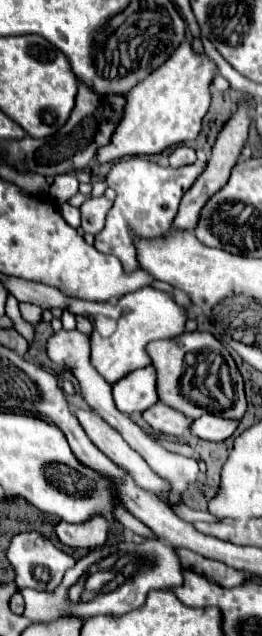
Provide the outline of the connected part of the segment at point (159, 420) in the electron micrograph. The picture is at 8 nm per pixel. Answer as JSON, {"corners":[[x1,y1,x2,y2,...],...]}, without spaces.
{"corners":[[156,402,152,408,144,410,142,418,154,428,154,432,164,434,164,436,174,436,174,438,186,436,192,424,192,420,188,420,184,414,168,408,162,402]]}

